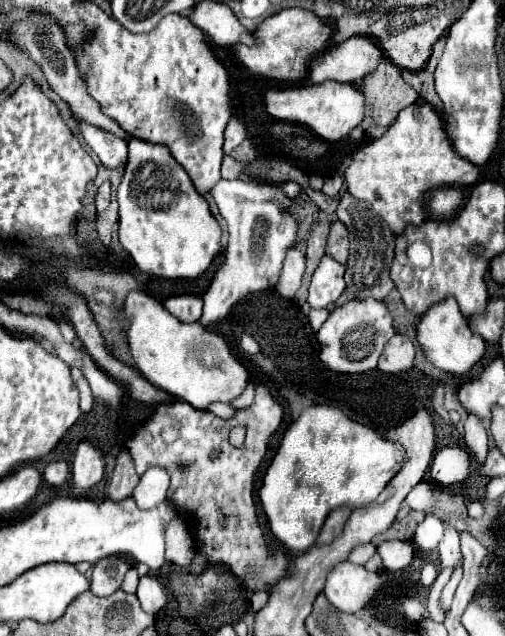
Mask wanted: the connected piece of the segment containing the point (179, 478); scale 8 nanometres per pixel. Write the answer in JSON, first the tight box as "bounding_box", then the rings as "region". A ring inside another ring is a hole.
{"bounding_box":[127,386,291,592],"region":[[[257,386],[255,404],[247,410],[239,410],[233,420],[221,420],[211,412],[201,412],[183,400],[175,400],[173,404],[159,404],[145,424],[127,432],[127,448],[133,454],[139,476],[153,466],[161,466],[171,474],[167,498],[177,510],[185,512],[187,524],[193,532],[195,552],[207,564],[227,566],[249,592],[271,592],[291,566],[287,554],[271,552],[267,548],[251,498],[253,476],[265,456],[267,440],[281,424],[281,418],[281,406],[265,386]],[[233,426],[247,428],[247,438],[241,448],[235,448],[229,442]],[[215,450],[219,450],[217,456],[213,456]]]}

